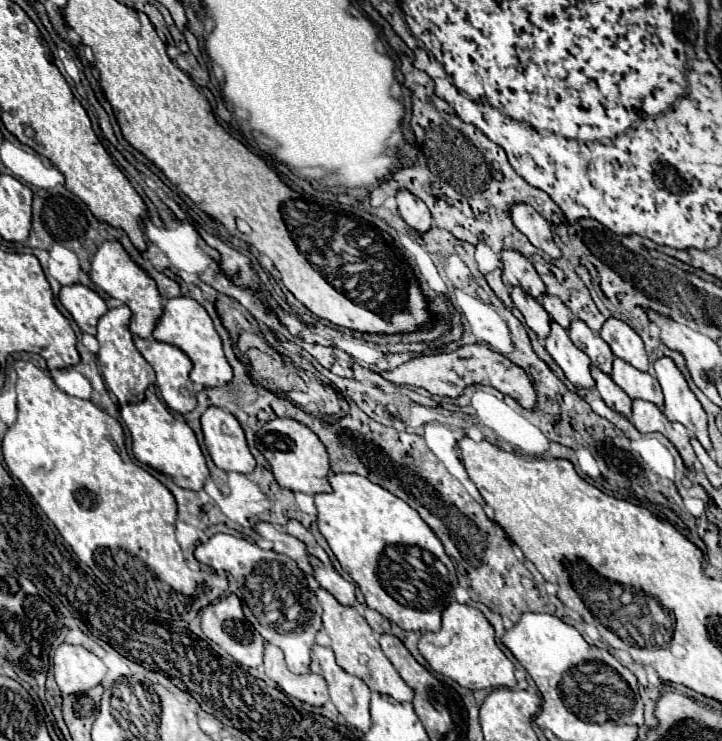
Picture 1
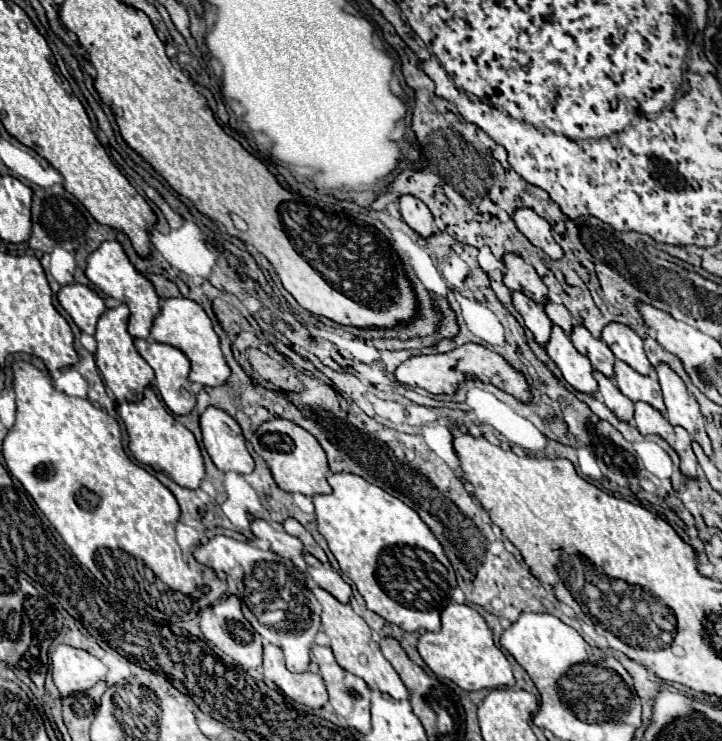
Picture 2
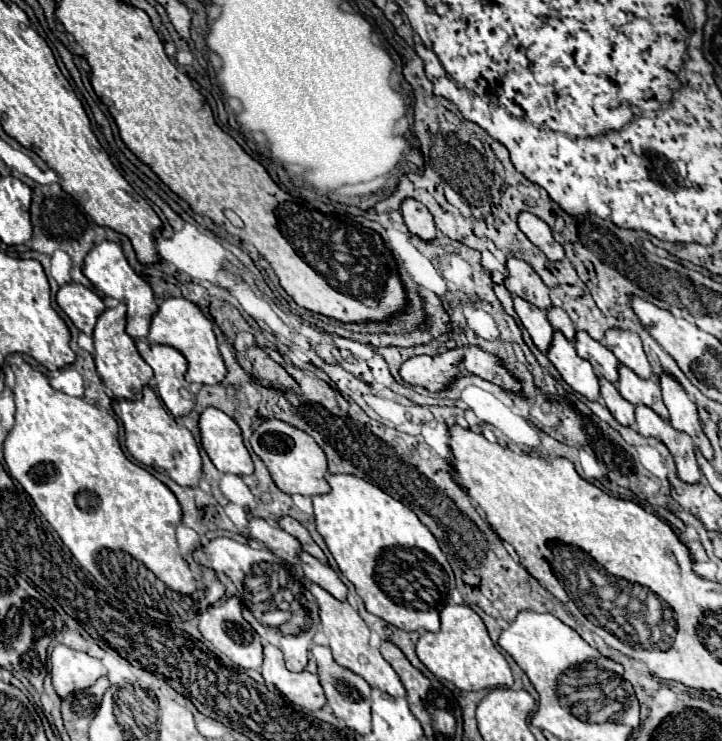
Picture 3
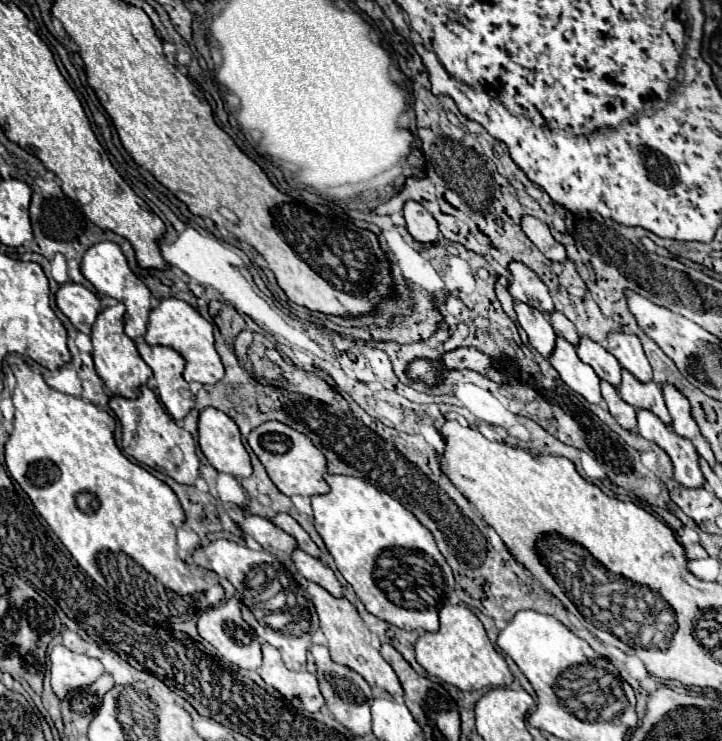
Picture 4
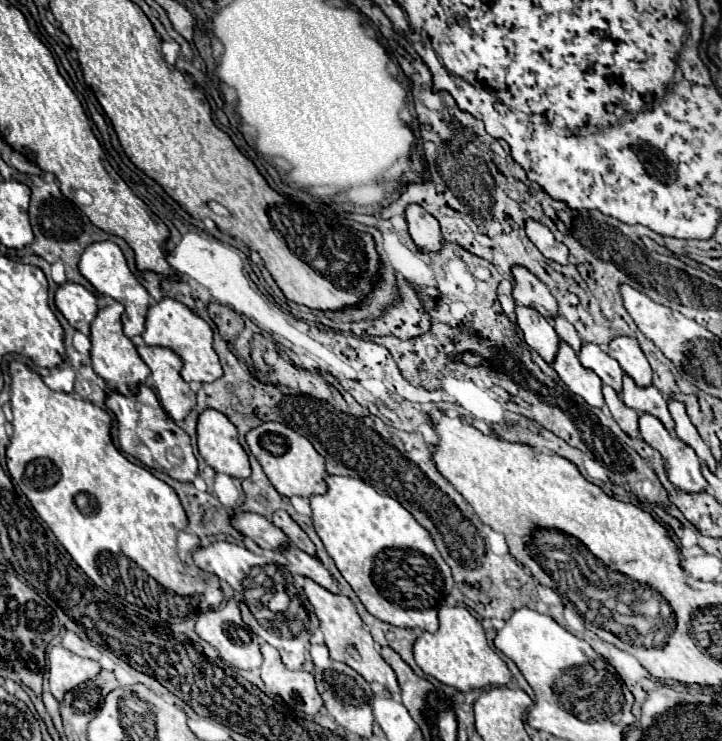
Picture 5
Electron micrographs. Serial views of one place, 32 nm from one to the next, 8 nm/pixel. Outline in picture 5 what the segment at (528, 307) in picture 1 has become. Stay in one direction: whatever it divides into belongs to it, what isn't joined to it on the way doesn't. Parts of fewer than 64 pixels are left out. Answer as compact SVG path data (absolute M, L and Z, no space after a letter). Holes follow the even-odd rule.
M516 306L516 316L518 316L518 326L524 330L526 344L534 348L546 362L552 362L560 342L552 324L548 320L542 320L542 316L534 312L534 308Z

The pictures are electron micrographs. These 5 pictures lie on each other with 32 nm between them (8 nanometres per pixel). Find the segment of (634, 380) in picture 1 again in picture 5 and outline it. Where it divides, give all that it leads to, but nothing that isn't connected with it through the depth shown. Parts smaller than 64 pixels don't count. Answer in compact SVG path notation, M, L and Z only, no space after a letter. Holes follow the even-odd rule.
M624 374L622 400L626 406L634 408L638 414L648 412L648 414L656 416L674 434L674 420L670 418L670 412L666 408L666 400L654 384L646 386L646 388L638 388L638 384L634 384L634 380L630 380L630 376Z

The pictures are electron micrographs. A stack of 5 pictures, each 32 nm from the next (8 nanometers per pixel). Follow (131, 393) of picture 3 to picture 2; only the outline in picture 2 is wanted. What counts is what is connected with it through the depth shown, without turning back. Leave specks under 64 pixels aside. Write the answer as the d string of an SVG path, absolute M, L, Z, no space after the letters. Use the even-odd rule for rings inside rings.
M126 304L106 310L96 326L96 342L98 342L98 350L96 350L96 366L100 370L100 376L106 384L106 388L114 394L116 402L138 402L144 396L144 388L150 386L150 382L154 380L154 370L150 368L150 364L138 354L132 336L128 334L128 318L130 318L130 310Z

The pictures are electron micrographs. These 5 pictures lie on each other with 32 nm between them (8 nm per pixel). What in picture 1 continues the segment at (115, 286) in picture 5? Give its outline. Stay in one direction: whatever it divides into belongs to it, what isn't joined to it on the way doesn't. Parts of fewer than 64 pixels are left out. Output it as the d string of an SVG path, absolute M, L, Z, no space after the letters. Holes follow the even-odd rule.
M118 240L104 242L94 254L94 258L90 260L90 264L92 264L90 266L92 282L112 298L128 304L128 308L132 310L132 322L130 322L132 334L140 338L150 338L154 332L154 324L158 322L158 316L162 316L162 308L164 308L156 282L130 258L130 254L122 248Z

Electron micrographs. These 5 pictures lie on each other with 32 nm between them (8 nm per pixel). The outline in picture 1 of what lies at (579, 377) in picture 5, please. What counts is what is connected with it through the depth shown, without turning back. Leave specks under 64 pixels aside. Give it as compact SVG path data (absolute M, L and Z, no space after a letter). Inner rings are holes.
M552 320L550 326L550 336L544 340L548 354L564 370L572 384L580 388L592 388L594 380L590 376L590 358L568 338L568 332L560 324L554 324Z

